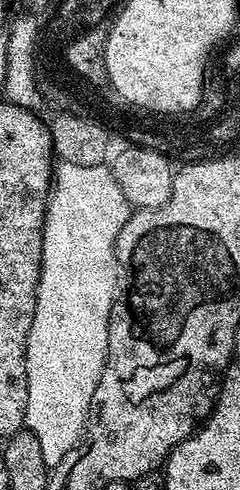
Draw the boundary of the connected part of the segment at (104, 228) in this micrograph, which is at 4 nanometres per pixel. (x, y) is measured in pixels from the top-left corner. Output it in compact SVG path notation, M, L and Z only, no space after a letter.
M57 160L52 175L52 187L48 194L48 209L44 213L44 262L40 265L40 287L36 290L36 310L34 319L30 323L30 335L26 343L26 379L28 390L26 391L26 411L24 423L32 432L34 439L42 447L42 459L50 467L62 463L62 459L80 441L84 433L84 426L88 424L88 410L92 408L92 396L94 387L98 387L98 379L104 370L104 361L108 357L108 316L112 310L112 303L122 284L120 265L116 261L116 237L120 229L127 223L130 216L130 206L126 195L122 195L122 187L114 179L111 168L107 164L94 167L78 167L78 163L66 163Z

